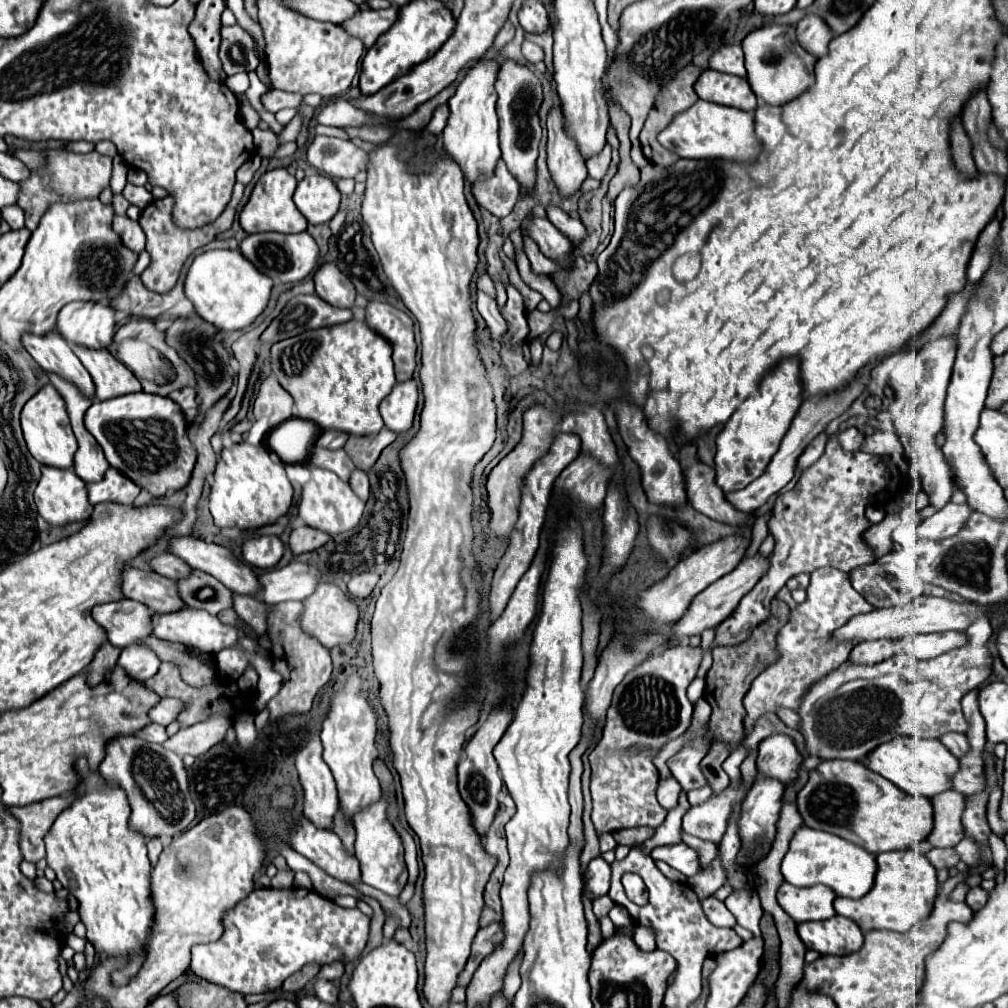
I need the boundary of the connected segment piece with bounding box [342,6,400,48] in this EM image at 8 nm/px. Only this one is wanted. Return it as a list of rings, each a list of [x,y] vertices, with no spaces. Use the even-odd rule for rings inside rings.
[[[390,6],[388,10],[362,10],[352,20],[344,22],[344,30],[364,42],[366,48],[370,48],[380,34],[384,34],[398,18],[400,8]]]

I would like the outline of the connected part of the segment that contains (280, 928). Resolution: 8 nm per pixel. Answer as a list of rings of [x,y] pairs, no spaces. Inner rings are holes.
[[[306,888],[252,890],[224,920],[224,934],[216,942],[192,948],[190,970],[218,986],[240,994],[278,990],[302,966],[316,962],[356,962],[370,936],[370,916],[358,908],[342,908],[330,898]]]

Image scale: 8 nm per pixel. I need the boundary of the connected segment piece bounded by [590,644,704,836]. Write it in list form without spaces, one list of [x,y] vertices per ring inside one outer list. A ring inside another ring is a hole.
[[[672,644],[654,652],[642,664],[632,668],[614,688],[612,702],[606,712],[604,736],[590,754],[592,766],[592,824],[596,834],[618,832],[624,828],[658,828],[666,810],[656,800],[658,770],[654,766],[654,748],[682,736],[692,722],[692,704],[686,698],[686,686],[694,680],[702,662],[702,648],[690,644]],[[634,746],[646,746],[632,754]]]

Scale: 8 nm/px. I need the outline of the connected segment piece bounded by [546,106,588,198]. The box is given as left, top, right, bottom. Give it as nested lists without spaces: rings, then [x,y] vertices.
[[[560,106],[548,112],[548,170],[558,194],[568,198],[576,194],[586,178],[586,164],[574,144],[564,134],[564,118]]]

